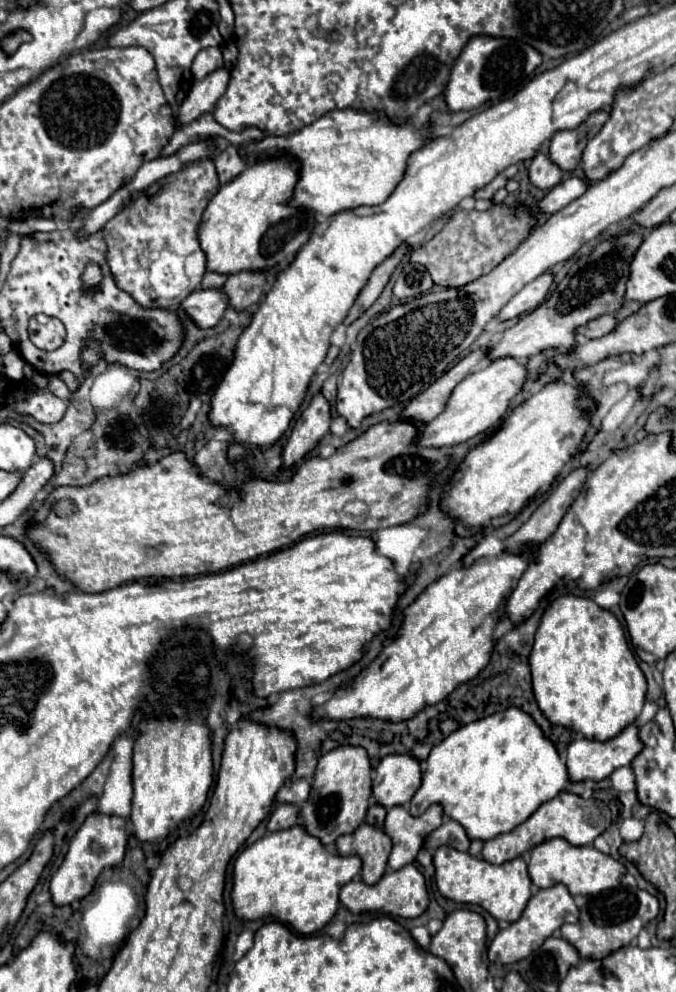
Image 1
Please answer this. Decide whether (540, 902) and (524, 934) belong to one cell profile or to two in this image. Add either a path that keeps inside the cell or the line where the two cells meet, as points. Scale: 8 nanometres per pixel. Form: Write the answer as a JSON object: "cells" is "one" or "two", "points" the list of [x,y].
{"cells":"one","points":[[547,919],[531,936]]}

